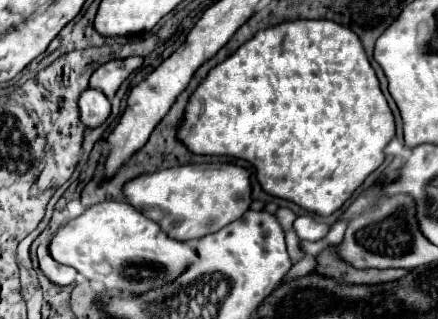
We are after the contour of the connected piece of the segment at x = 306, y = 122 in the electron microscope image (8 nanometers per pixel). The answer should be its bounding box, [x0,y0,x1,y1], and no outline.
[176,19,396,217]

